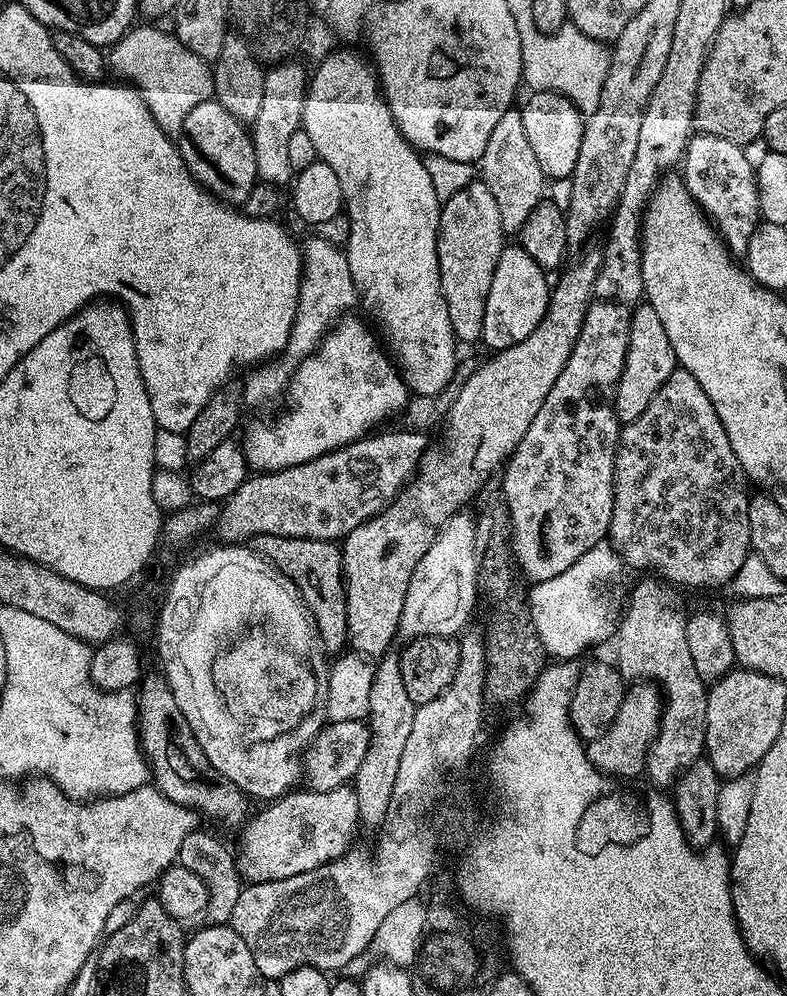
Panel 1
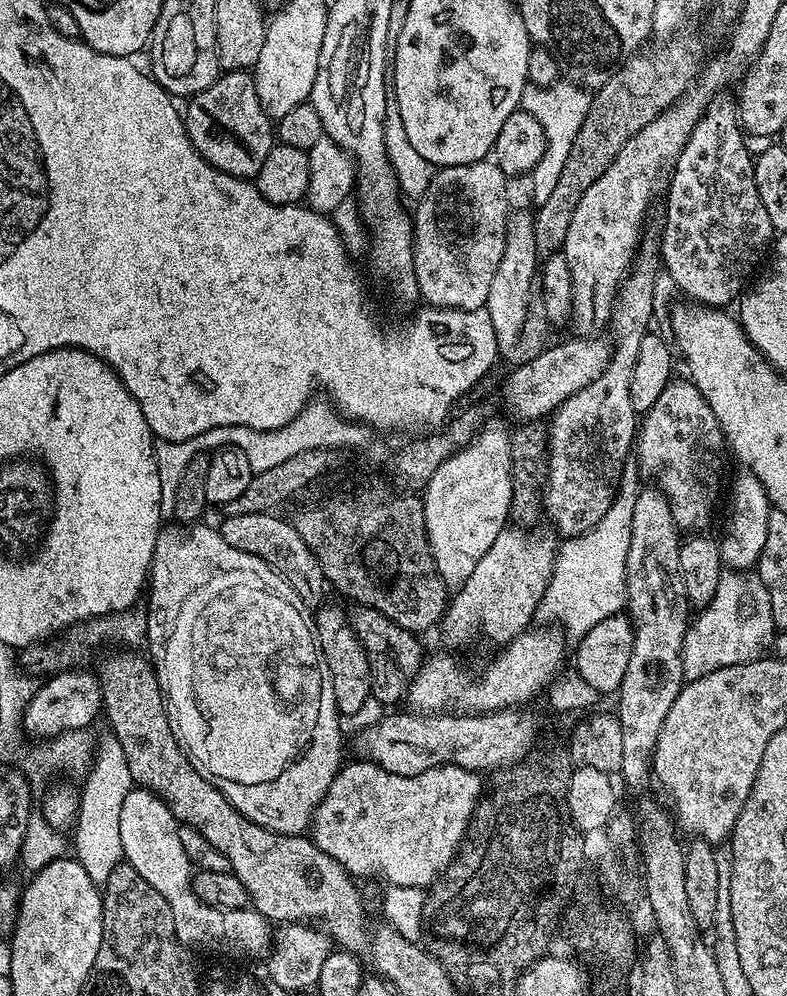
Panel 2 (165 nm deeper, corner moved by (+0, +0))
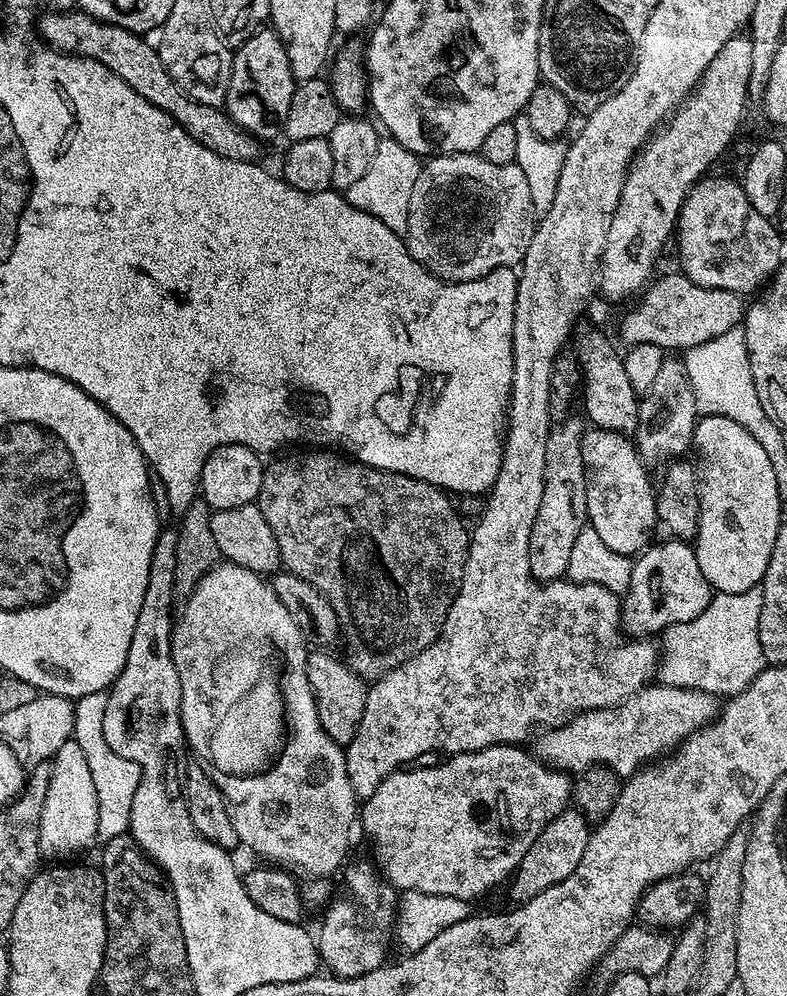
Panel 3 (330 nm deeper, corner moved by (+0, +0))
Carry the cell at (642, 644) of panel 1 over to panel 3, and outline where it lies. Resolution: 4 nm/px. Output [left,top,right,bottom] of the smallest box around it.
[634,358,698,466]

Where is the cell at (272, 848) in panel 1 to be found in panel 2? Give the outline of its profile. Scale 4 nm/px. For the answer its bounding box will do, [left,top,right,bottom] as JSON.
[310,758,486,889]

